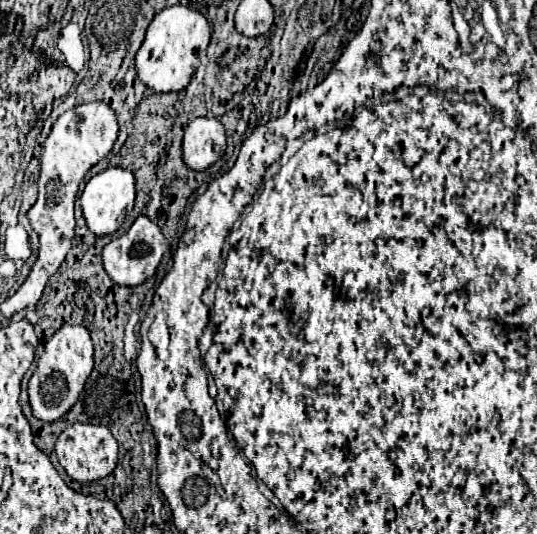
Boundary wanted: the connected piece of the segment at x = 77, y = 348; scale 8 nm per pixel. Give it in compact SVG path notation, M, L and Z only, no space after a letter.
M62 325L46 343L42 357L38 359L38 367L28 381L28 397L30 407L36 419L52 423L64 417L70 407L76 403L78 395L84 389L84 383L94 367L92 359L92 339L84 325Z

